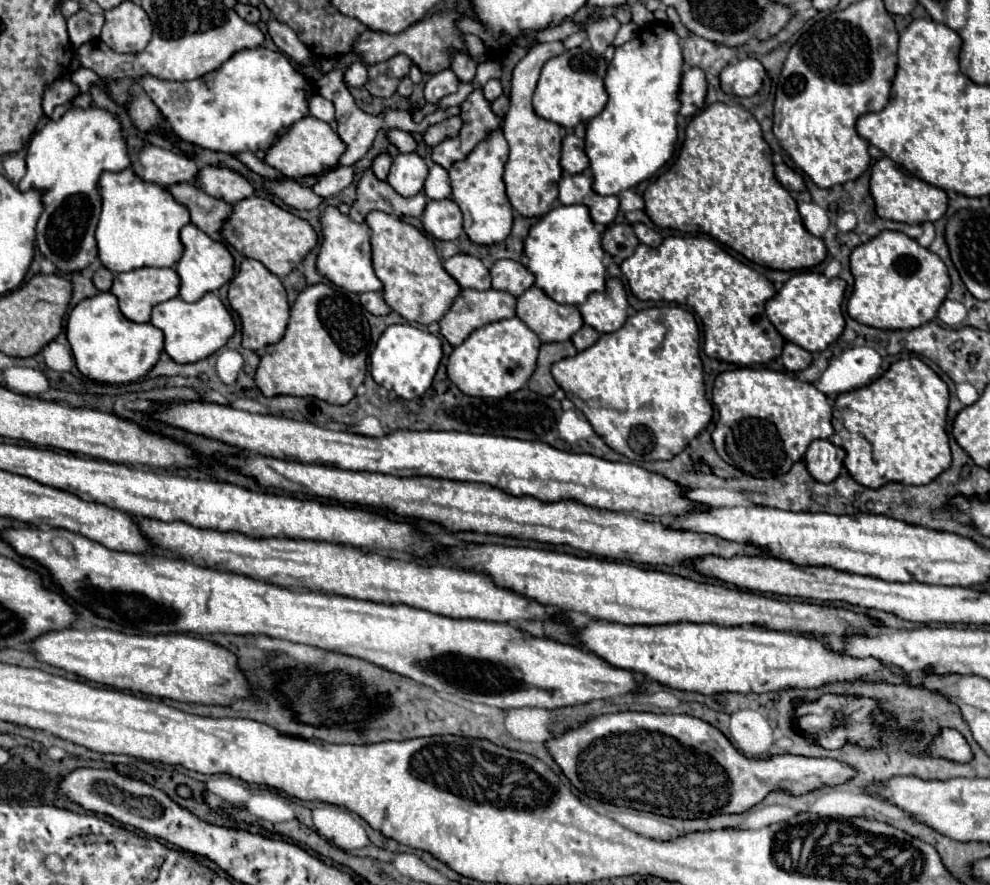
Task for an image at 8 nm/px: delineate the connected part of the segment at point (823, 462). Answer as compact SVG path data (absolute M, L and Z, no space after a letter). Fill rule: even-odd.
M814 440L804 456L806 468L818 482L832 482L842 468L842 456L838 454L838 448L830 440Z

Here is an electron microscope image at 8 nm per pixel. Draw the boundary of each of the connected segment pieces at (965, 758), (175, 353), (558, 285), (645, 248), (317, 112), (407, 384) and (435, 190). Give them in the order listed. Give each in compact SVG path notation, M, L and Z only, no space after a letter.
M942 730L942 734L928 748L928 754L942 756L942 758L956 760L956 762L970 762L972 760L972 752L970 752L968 742L956 730Z
M208 292L204 298L192 304L176 296L168 302L154 306L150 324L164 332L164 352L178 364L190 364L190 362L208 358L216 350L220 350L228 342L228 338L234 334L232 314L226 310L220 298L212 292Z
M556 206L544 214L528 232L524 242L524 254L528 258L526 268L534 274L536 286L544 290L558 304L580 306L588 294L602 292L606 282L606 268L602 264L604 250L600 246L600 234L590 222L586 206Z
M640 222L634 224L634 232L642 244L620 264L632 294L640 300L676 302L696 312L704 326L706 356L738 366L754 366L782 354L786 340L764 312L764 302L776 292L764 274L732 258L710 238L668 236L662 242L656 230Z
M314 94L308 98L308 112L324 122L334 120L334 104L326 98L322 98L320 94Z
M410 324L388 326L370 356L370 374L376 384L384 386L386 390L394 390L398 398L414 400L430 388L440 360L442 344L434 334L414 328Z
M434 164L430 168L430 174L428 174L426 184L424 184L424 194L430 200L442 200L442 198L450 196L450 178L442 166Z

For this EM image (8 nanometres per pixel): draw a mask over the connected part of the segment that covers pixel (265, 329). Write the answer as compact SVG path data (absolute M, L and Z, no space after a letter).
M244 258L240 264L238 274L230 282L228 290L228 302L232 310L238 314L242 322L242 346L248 350L262 350L268 344L276 344L288 324L288 300L286 300L286 290L276 274L272 274L262 262Z

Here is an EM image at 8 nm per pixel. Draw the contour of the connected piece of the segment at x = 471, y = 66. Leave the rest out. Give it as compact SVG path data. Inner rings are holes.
M452 52L450 58L450 70L460 78L460 80L472 80L476 74L476 62L464 54L464 52Z

